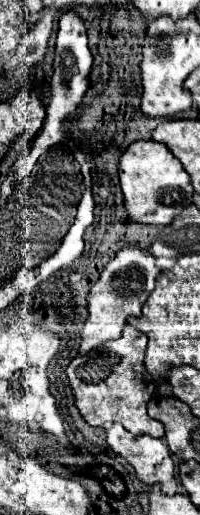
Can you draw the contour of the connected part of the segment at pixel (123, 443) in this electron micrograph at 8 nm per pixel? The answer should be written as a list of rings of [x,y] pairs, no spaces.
[[[110,424],[106,428],[106,442],[112,448],[114,454],[122,456],[134,470],[136,478],[144,484],[162,484],[162,492],[168,496],[176,494],[176,466],[172,460],[170,450],[166,448],[164,440],[152,438],[152,436],[134,436],[128,430],[124,430],[120,424]]]

